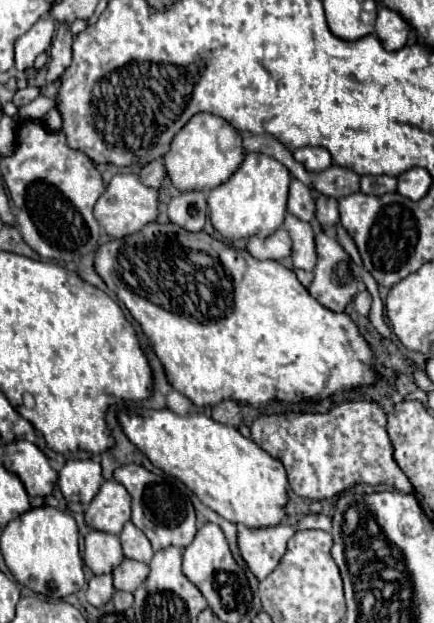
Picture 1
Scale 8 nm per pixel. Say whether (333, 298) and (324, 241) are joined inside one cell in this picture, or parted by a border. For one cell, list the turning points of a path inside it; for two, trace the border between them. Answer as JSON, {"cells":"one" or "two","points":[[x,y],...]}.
{"cells":"one","points":[[328,268]]}

